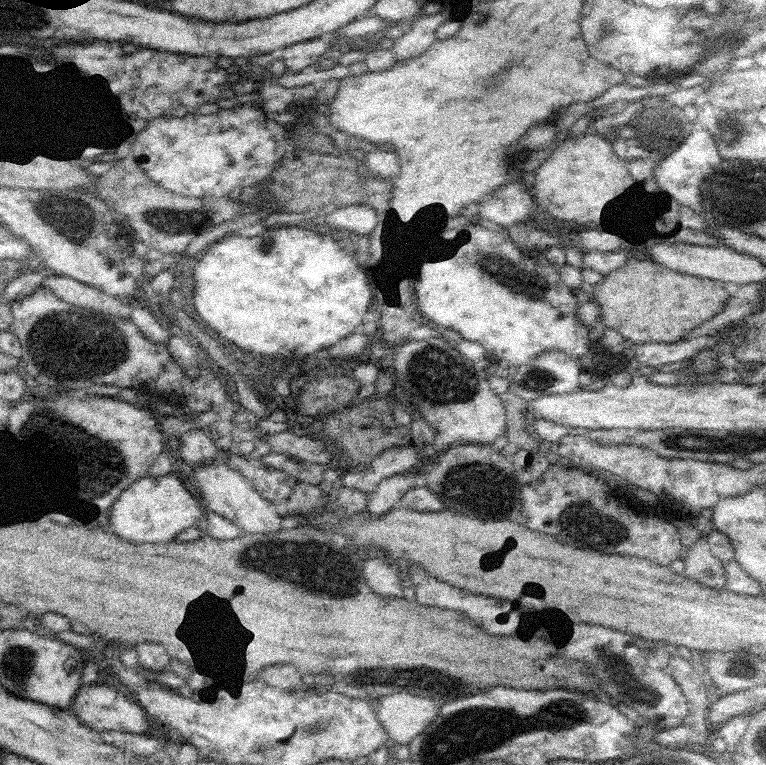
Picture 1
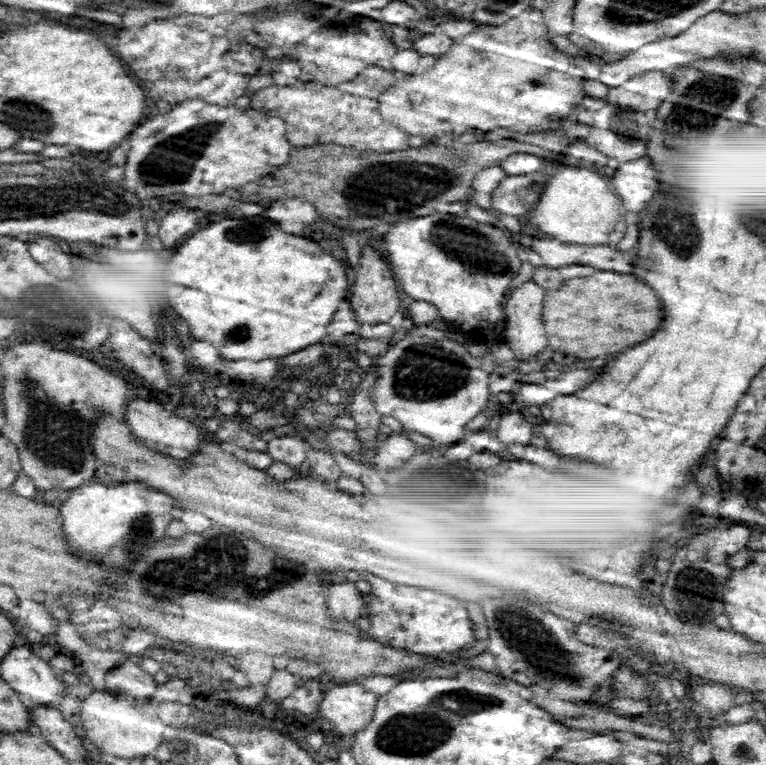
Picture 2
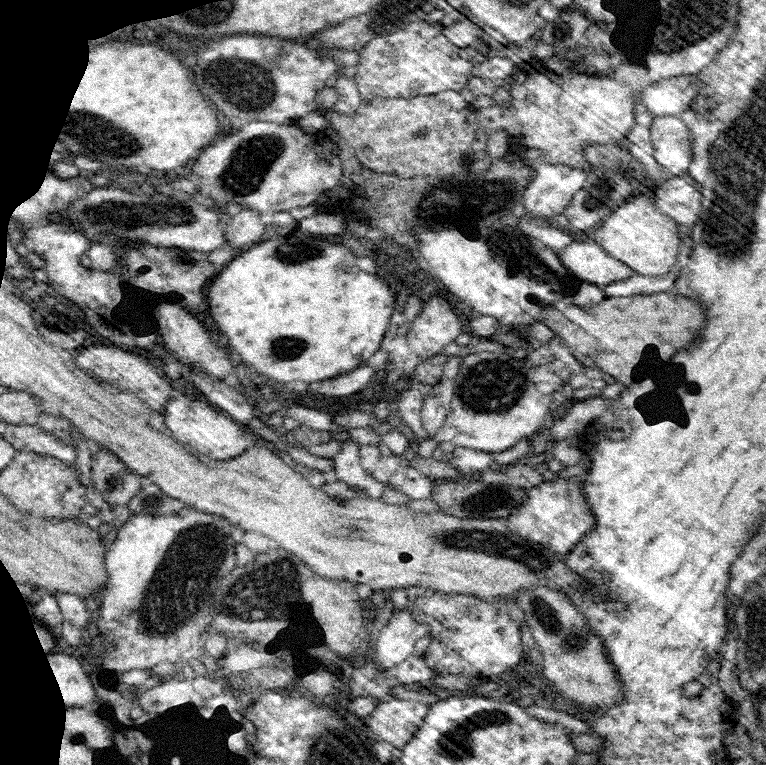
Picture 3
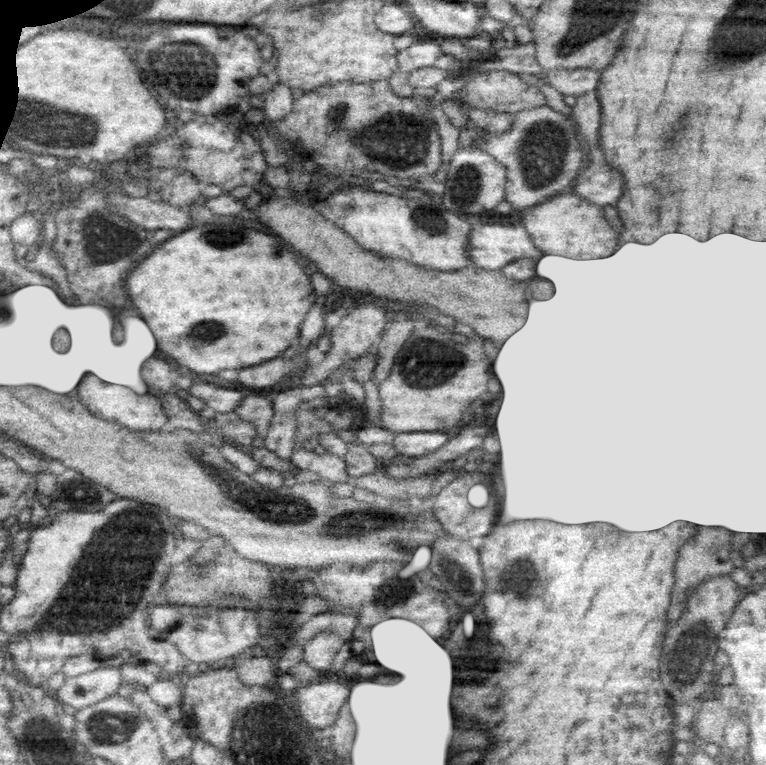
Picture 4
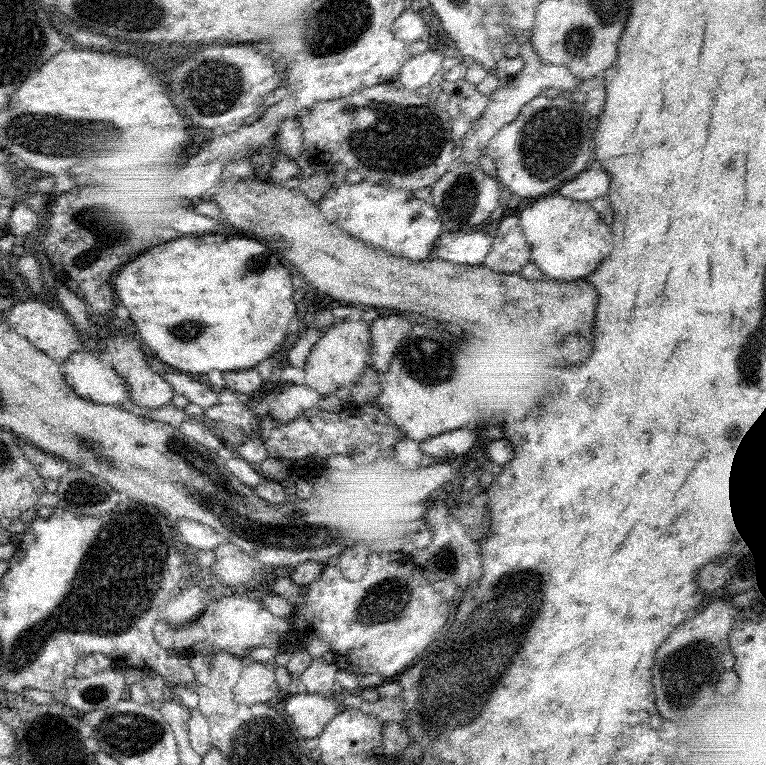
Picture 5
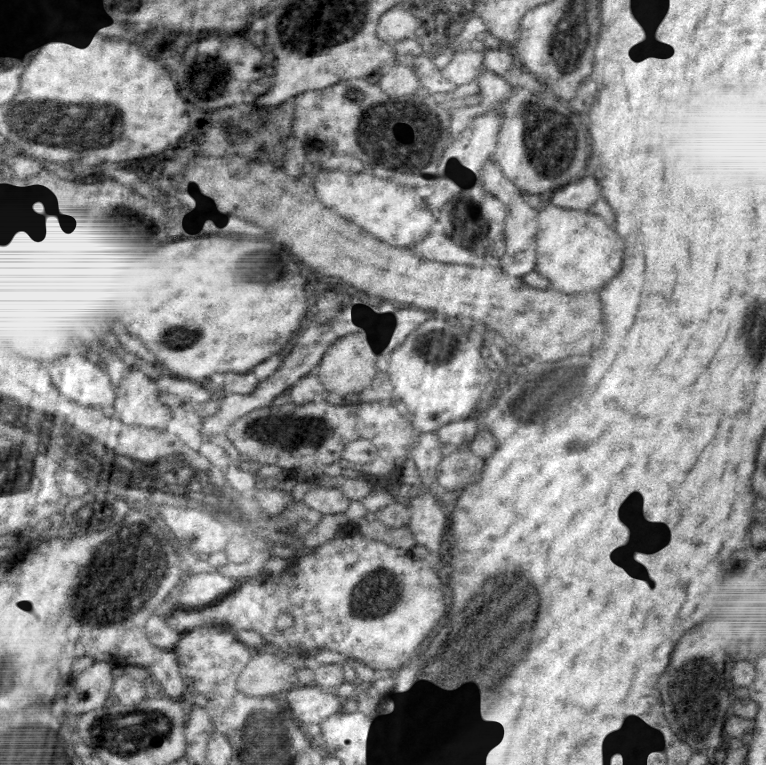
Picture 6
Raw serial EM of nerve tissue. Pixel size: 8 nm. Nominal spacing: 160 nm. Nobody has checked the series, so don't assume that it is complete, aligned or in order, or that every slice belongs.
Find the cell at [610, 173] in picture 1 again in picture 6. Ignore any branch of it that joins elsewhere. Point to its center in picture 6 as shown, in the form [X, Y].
[577, 251]

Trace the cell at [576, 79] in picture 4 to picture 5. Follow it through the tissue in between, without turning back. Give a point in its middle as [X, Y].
[505, 106]

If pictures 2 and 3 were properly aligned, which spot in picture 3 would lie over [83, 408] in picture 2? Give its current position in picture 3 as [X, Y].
[143, 423]

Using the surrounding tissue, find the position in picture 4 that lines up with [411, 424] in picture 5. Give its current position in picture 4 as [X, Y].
[402, 418]

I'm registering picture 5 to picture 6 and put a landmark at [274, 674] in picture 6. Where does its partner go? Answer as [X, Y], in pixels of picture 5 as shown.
[267, 686]

